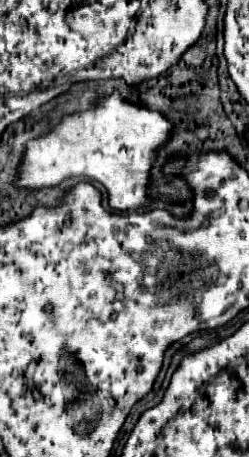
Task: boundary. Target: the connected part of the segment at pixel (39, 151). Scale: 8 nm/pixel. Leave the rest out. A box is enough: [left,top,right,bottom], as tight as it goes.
[16,93,172,211]

